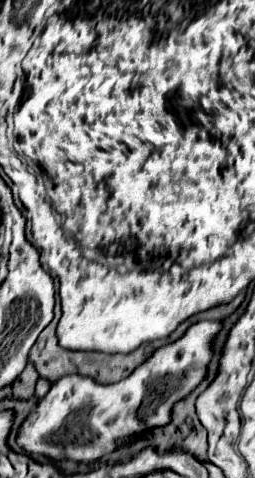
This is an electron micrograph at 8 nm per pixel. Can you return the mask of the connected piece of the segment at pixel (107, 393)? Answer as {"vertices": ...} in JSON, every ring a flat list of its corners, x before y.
{"vertices":[[196,322,192,324,182,338,176,342,164,344,158,348,146,362,142,362,128,378,116,384,98,384,88,376,62,376,60,382,54,382,50,392,38,400,36,410,22,424,22,434,18,444,26,454,36,456,44,454,52,460,76,460,76,462,94,462,108,450,116,446,122,436,140,434,154,426,164,426,170,422,170,408,174,402,190,394,206,374,206,366,210,362,210,342,220,330,220,322]]}

